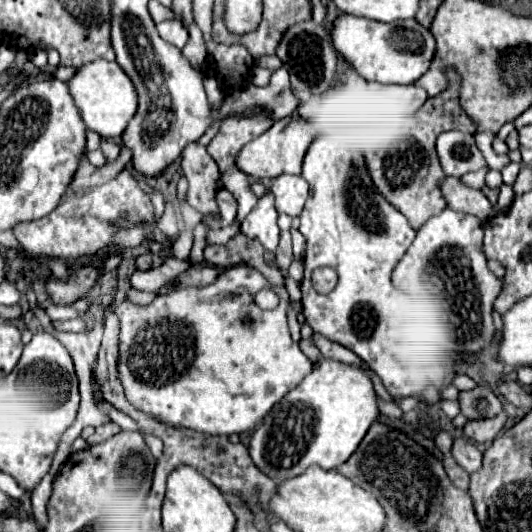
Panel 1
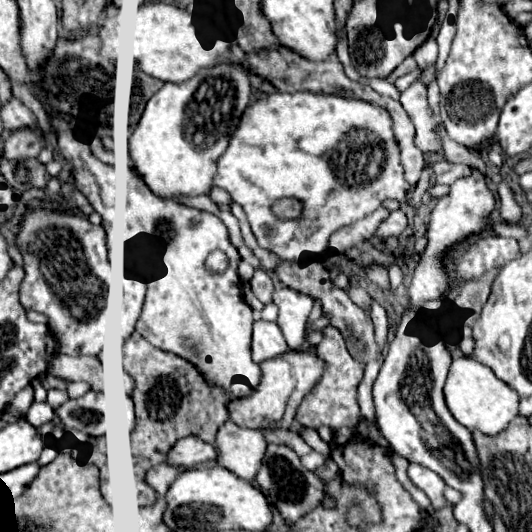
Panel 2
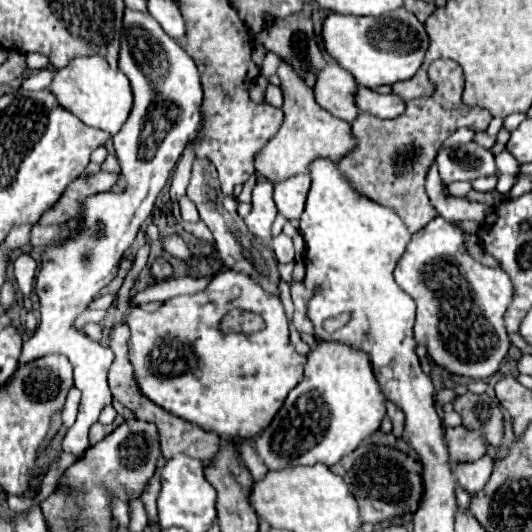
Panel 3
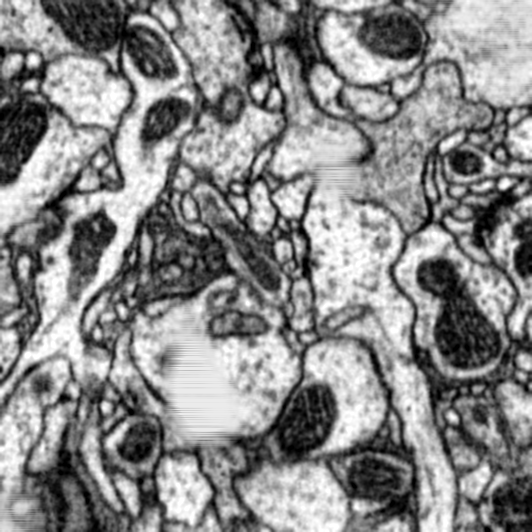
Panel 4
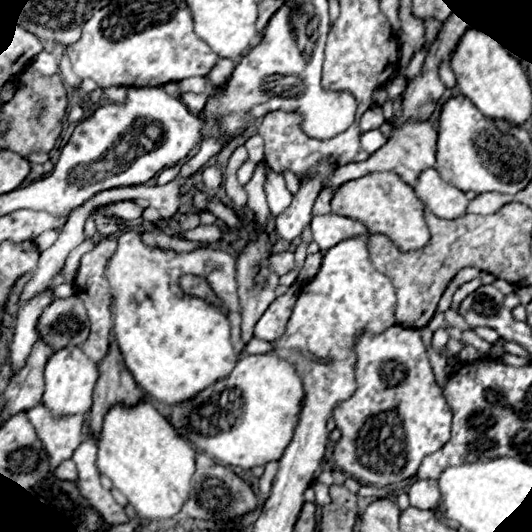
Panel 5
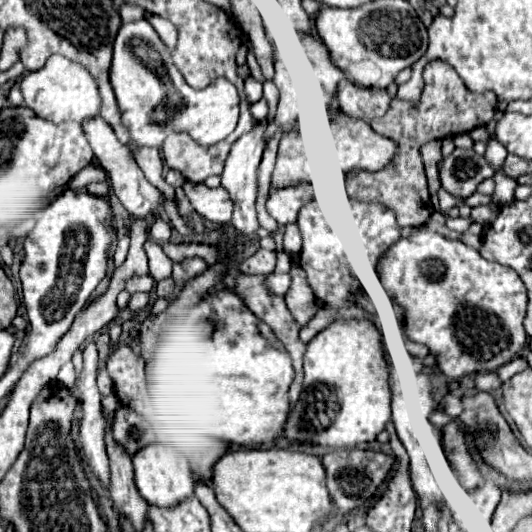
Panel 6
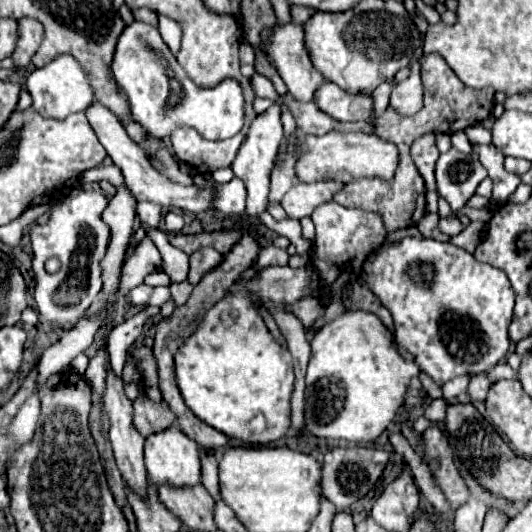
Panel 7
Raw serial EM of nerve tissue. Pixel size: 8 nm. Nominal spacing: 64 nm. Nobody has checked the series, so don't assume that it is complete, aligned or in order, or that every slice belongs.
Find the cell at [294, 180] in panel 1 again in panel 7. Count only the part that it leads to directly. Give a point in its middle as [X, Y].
[303, 198]

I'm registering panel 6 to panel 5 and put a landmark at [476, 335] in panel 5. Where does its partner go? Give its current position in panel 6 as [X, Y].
[477, 194]

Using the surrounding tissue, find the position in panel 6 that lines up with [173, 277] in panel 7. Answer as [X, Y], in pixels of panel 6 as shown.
[159, 283]

